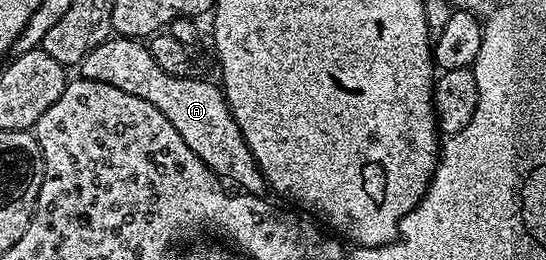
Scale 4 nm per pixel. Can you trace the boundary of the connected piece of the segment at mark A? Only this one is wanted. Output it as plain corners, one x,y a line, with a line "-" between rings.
119,36
109,37
88,53
80,61
78,74
86,80
98,80
122,92
130,92
130,96
139,96
146,100
146,104
154,104
154,108
158,108
158,112
174,124
178,136
190,144
190,152
206,163
217,178
228,184
233,182
237,191
246,194
265,193
264,173
258,166
258,160
254,160
254,152
250,152
250,144
246,144
242,136
242,128
238,128
230,112
223,89
215,81
203,82
197,76
183,74
170,76
170,72
154,61
143,41

